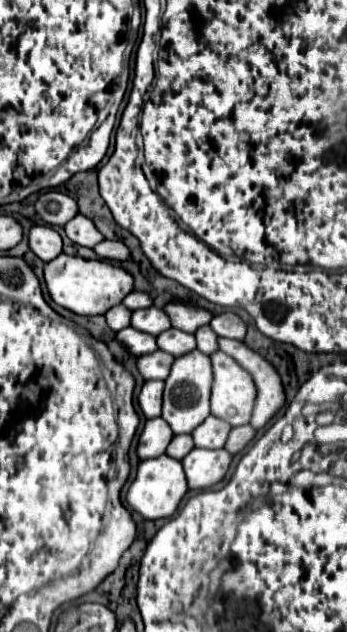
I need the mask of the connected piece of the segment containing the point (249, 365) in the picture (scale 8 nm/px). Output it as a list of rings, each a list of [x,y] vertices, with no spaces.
[[[218,338],[218,348],[224,354],[232,356],[254,378],[256,400],[254,400],[250,426],[256,430],[262,428],[284,404],[284,390],[282,390],[282,382],[278,378],[278,372],[272,366],[268,366],[268,362],[260,354],[252,352],[240,340]]]

